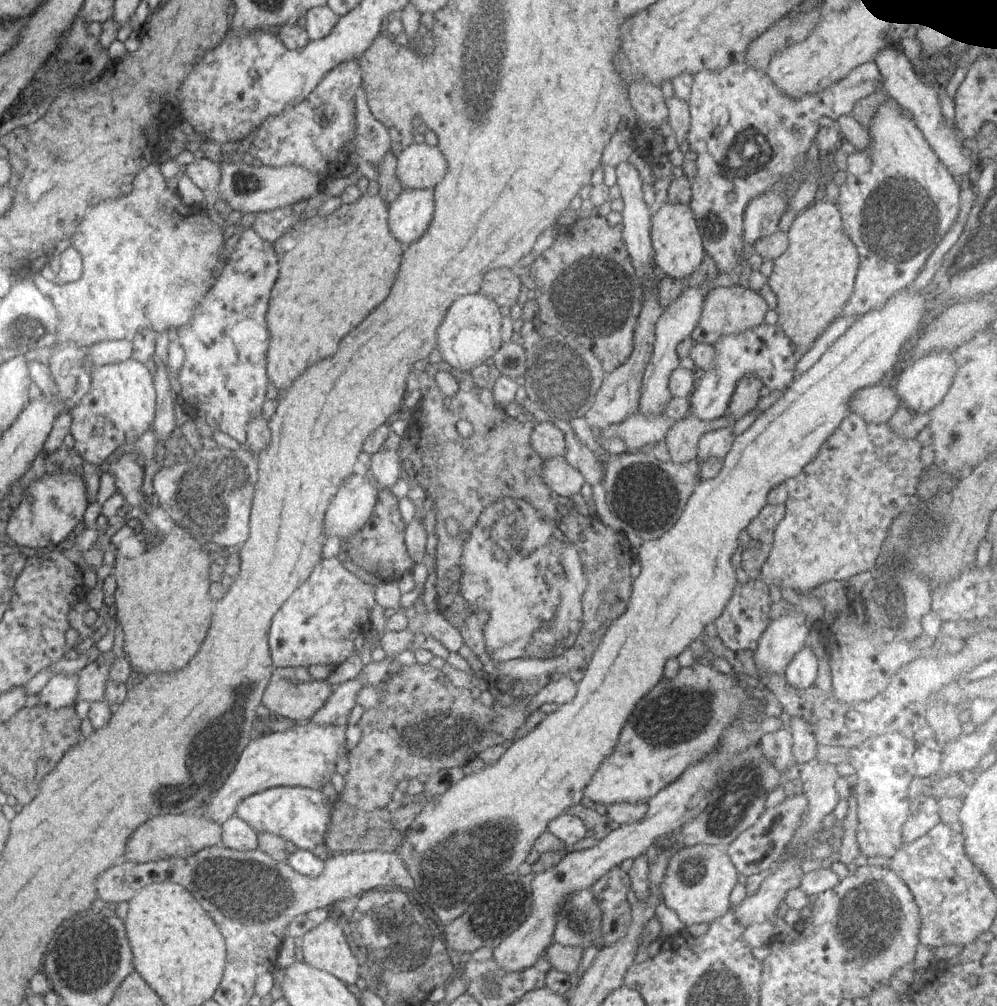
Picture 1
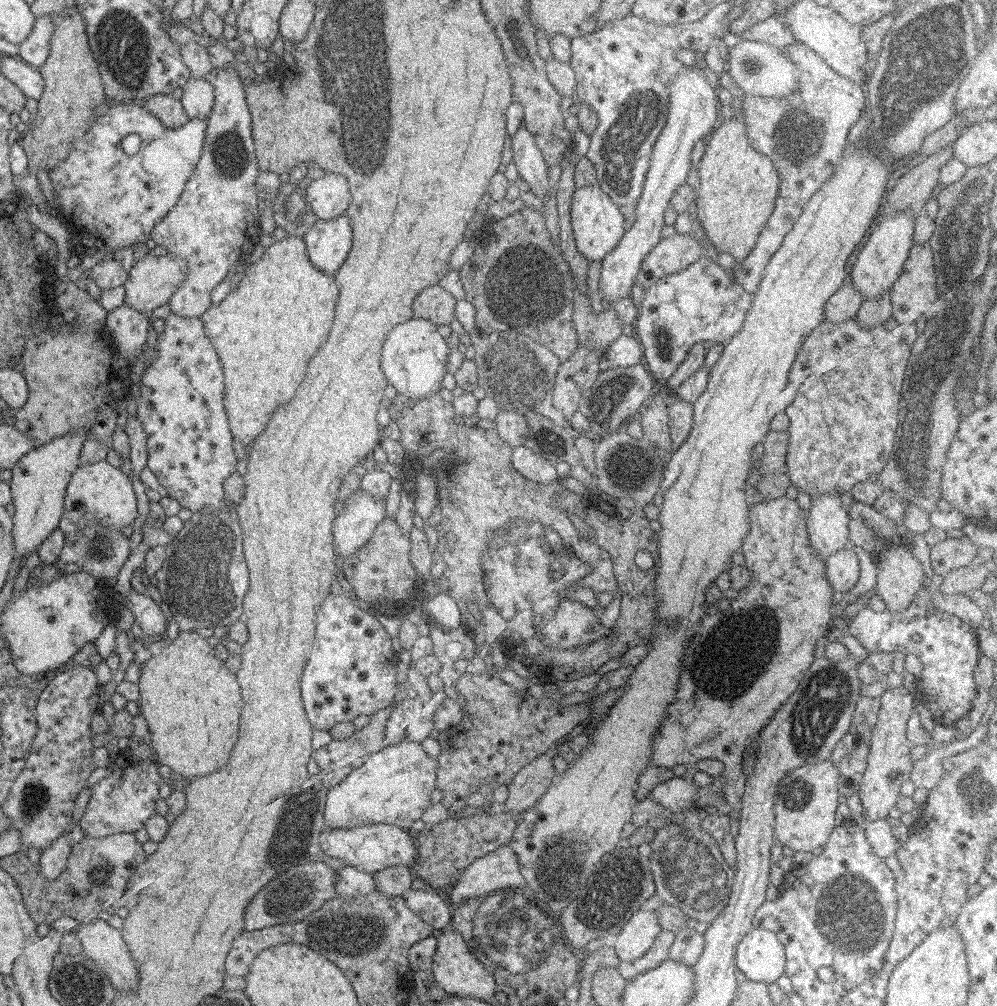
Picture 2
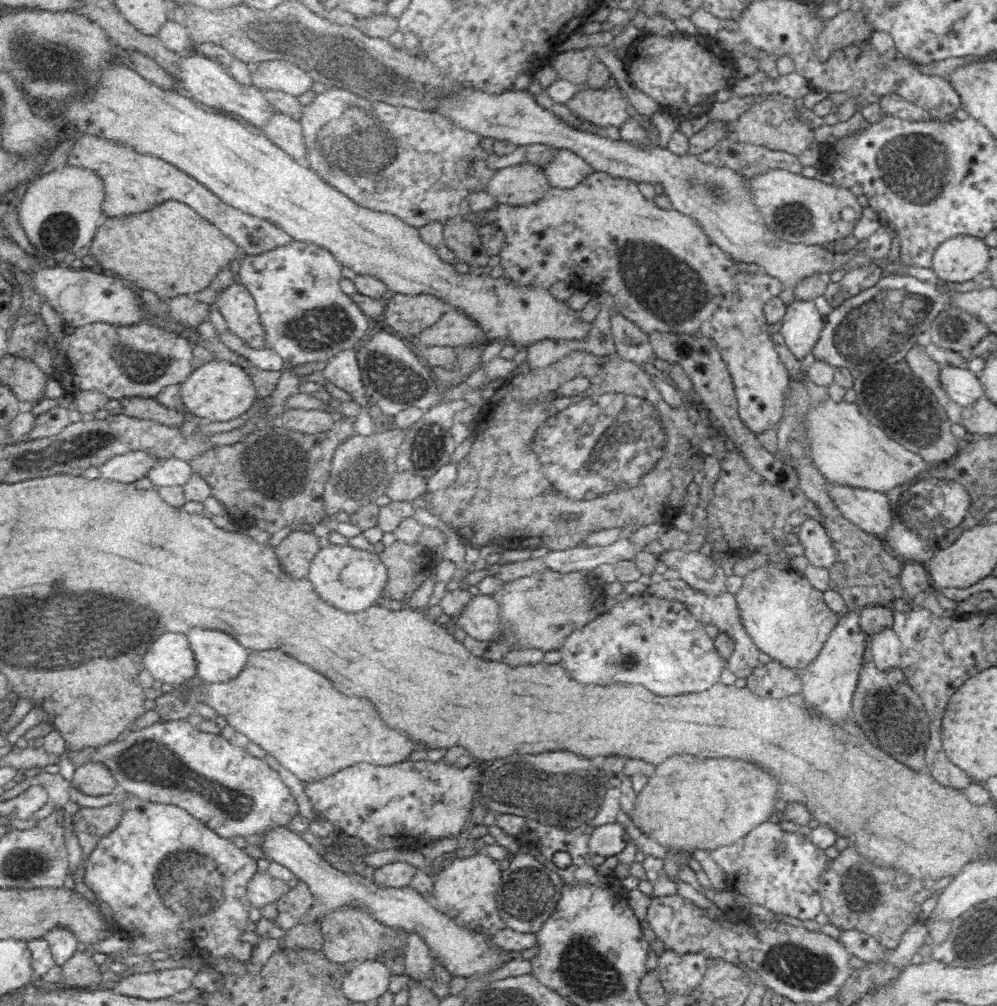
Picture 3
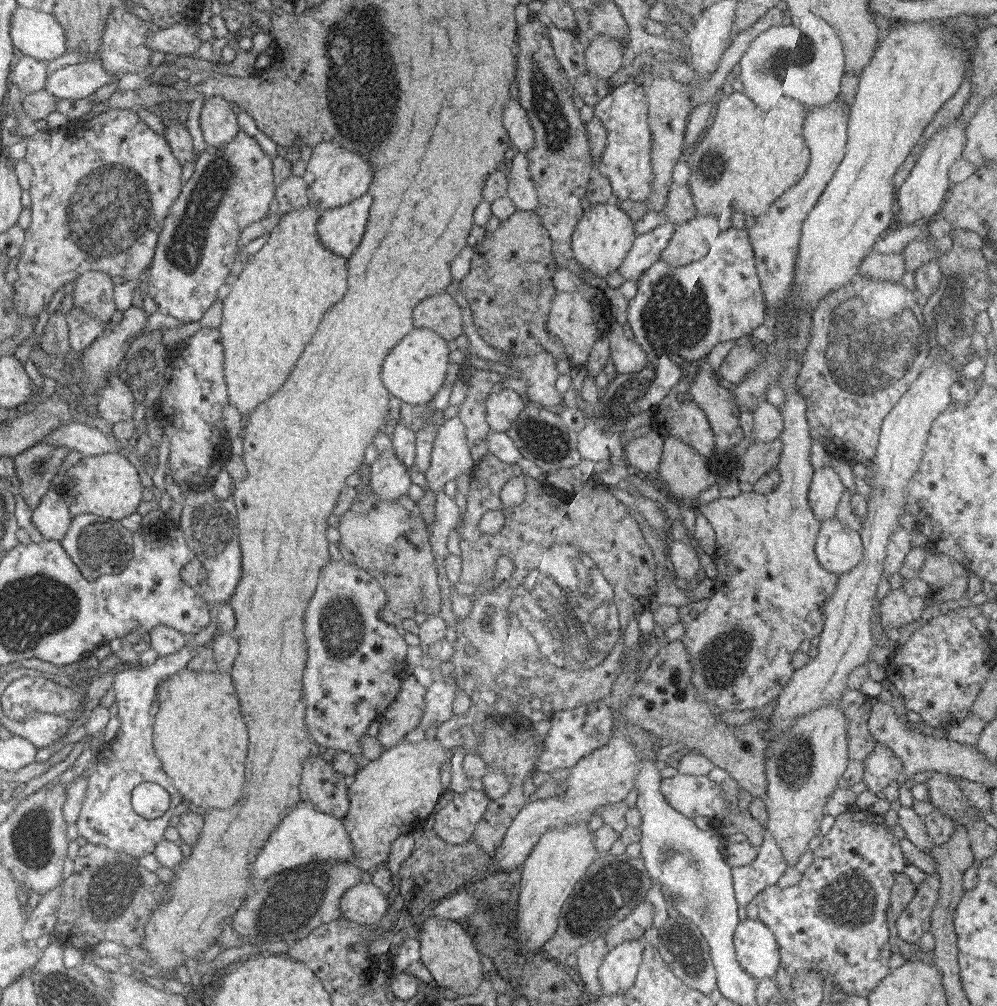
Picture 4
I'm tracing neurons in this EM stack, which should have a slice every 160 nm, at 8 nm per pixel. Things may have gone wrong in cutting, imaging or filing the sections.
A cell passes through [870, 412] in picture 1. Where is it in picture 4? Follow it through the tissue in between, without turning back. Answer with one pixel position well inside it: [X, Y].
[883, 267]

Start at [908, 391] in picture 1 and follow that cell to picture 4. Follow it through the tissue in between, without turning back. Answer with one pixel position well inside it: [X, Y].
[923, 194]

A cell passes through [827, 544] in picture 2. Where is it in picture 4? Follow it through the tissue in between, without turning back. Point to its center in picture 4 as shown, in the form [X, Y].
[826, 489]

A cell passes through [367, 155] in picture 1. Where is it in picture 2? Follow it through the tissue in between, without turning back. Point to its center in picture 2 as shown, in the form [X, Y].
[268, 186]

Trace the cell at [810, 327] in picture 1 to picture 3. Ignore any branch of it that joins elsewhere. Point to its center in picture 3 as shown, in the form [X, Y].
[171, 250]

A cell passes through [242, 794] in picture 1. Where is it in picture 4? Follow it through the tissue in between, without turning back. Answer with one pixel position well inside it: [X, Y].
[393, 796]

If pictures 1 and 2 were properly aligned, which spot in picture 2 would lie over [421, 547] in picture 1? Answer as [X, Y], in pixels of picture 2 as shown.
[425, 573]

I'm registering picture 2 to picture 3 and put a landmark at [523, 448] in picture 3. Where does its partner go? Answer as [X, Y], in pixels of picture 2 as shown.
[544, 535]

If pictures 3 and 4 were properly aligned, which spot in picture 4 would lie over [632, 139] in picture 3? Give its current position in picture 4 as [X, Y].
[868, 621]

